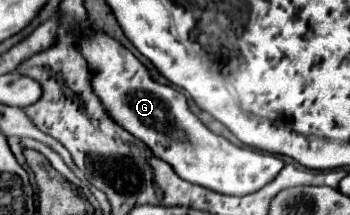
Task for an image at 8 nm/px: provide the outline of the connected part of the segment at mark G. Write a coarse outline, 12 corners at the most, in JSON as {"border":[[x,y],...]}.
{"border":[[110,36],[78,44],[112,120],[184,180],[244,196],[284,168],[236,146]]}

